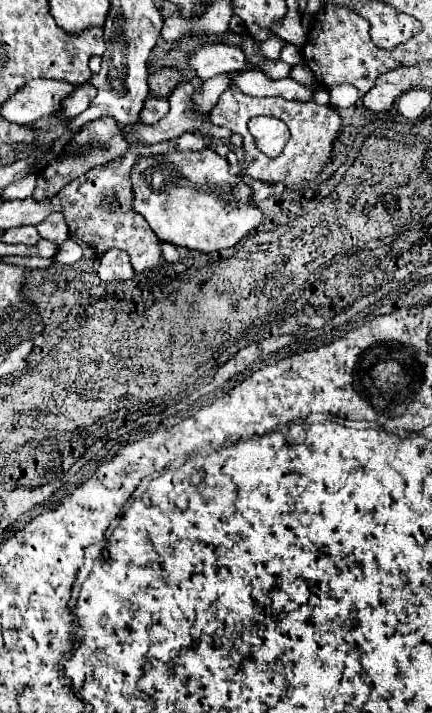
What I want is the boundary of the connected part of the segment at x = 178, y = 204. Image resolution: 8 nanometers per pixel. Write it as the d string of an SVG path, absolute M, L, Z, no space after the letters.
M206 148L202 152L172 152L170 156L150 156L136 162L132 170L134 184L134 210L144 216L152 232L168 244L184 246L202 254L232 248L250 230L264 222L264 214L252 202L252 188L238 176L230 172L226 158L218 156L214 150Z

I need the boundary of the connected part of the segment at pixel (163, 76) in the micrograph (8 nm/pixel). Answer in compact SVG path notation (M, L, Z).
M160 68L154 76L148 78L150 90L158 96L168 96L170 90L176 86L176 82L182 80L182 72L180 70L172 70L172 68Z

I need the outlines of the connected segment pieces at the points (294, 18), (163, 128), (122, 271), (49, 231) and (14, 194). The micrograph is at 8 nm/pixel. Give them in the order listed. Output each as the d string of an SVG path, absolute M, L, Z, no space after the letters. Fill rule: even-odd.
M290 8L286 12L286 16L282 18L282 22L272 26L275 35L280 36L282 40L286 40L288 44L294 44L296 48L302 48L302 44L306 42L306 32L300 24L300 16L302 16L302 10Z
M194 78L194 80L190 80L190 82L182 84L182 86L178 86L178 88L172 92L172 96L168 98L168 102L170 102L170 112L168 112L168 116L164 116L158 124L146 126L146 124L140 124L140 122L138 122L134 128L122 128L122 134L126 136L126 142L128 142L130 146L136 146L136 144L146 144L146 146L150 146L150 144L156 144L156 142L166 142L166 140L178 138L178 136L182 136L184 132L196 132L196 134L212 136L212 138L226 138L226 128L214 126L214 124L208 120L208 116L194 114L192 94L194 94L194 90L196 90L200 84L202 84L202 80L196 80L196 78Z
M108 250L102 258L100 258L100 268L98 268L98 276L102 282L114 282L114 280L130 280L134 276L130 258L126 256L126 252L120 250Z
M50 214L50 218L46 218L46 222L38 224L36 228L42 238L52 240L58 246L68 238L68 228L62 214Z
M30 174L30 176L26 176L26 178L22 178L22 180L14 182L14 184L10 184L10 186L2 192L2 196L4 196L6 200L12 200L12 198L28 198L28 196L32 196L34 188L36 188L36 176Z

